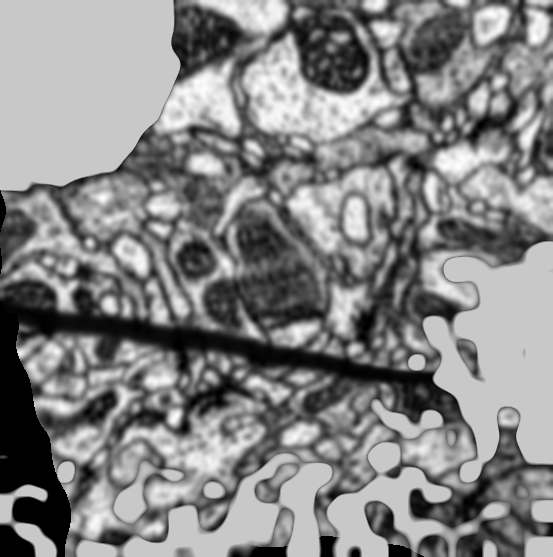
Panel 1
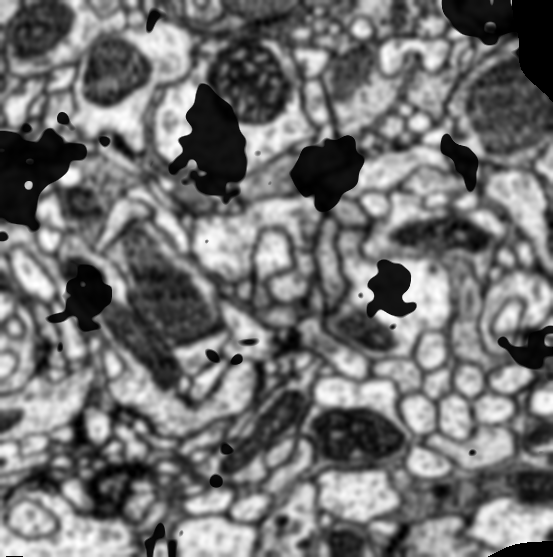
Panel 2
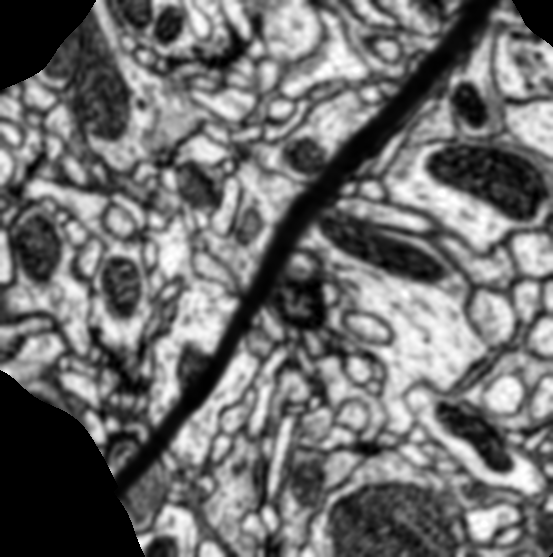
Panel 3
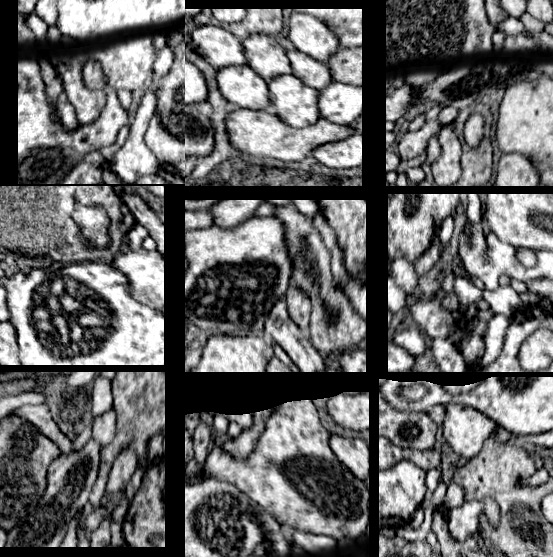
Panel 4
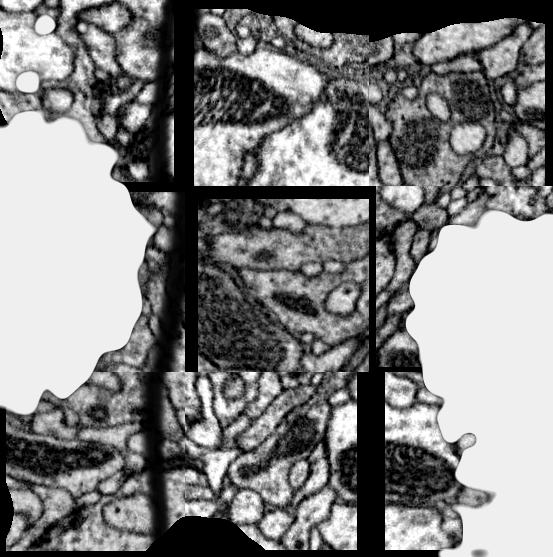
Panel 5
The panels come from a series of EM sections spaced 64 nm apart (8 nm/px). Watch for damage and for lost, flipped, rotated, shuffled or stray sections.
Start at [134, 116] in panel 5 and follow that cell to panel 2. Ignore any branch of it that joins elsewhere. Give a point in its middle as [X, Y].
[38, 107]

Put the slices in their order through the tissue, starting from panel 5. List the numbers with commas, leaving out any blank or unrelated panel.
5, 1, 2, 4, 3

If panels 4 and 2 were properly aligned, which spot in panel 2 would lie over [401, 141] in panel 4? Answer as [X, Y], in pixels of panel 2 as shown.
[549, 297]

